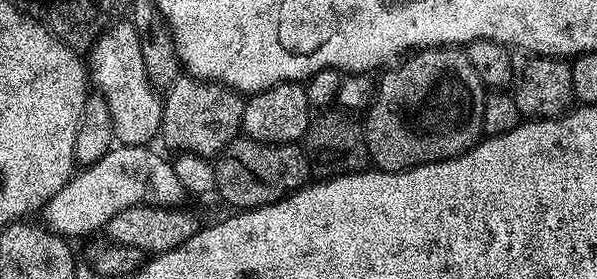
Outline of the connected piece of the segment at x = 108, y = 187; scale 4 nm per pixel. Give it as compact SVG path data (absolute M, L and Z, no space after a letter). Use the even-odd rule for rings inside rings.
M116 144L97 163L80 168L67 180L65 187L61 187L61 191L57 191L57 195L53 195L53 199L49 199L49 203L43 206L41 217L44 217L42 220L46 228L68 239L87 237L98 229L99 232L106 230L109 219L113 219L113 215L121 215L121 211L129 211L129 207L159 205L162 209L173 209L182 206L185 192L181 181L177 179L172 162L166 161L161 154L154 153L153 150L154 148L146 145Z

